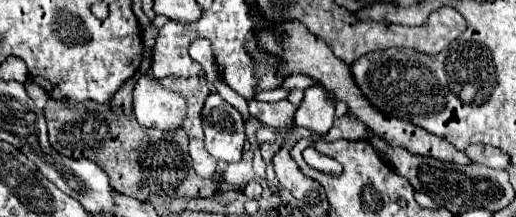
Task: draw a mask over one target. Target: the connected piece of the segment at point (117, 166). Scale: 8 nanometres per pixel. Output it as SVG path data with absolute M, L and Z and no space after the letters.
M137 72L133 78L125 82L125 86L113 96L109 106L101 106L95 102L81 102L69 106L63 100L49 100L43 108L49 140L57 152L75 158L91 158L99 168L107 172L111 178L111 188L123 192L125 196L133 196L137 200L147 200L149 192L165 192L169 196L211 196L219 192L221 178L201 178L191 168L191 156L187 152L189 138L183 130L175 132L173 142L171 136L159 132L157 128L143 128L133 114L133 86L141 76Z

